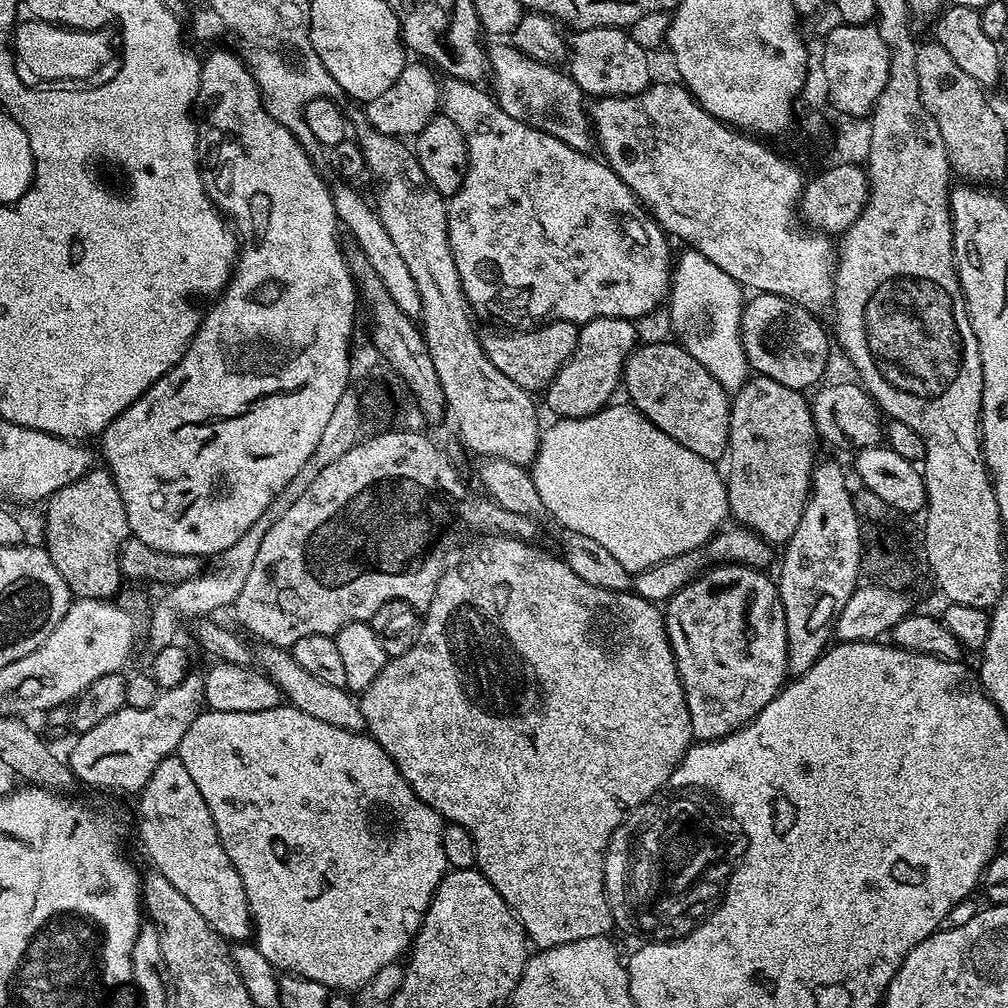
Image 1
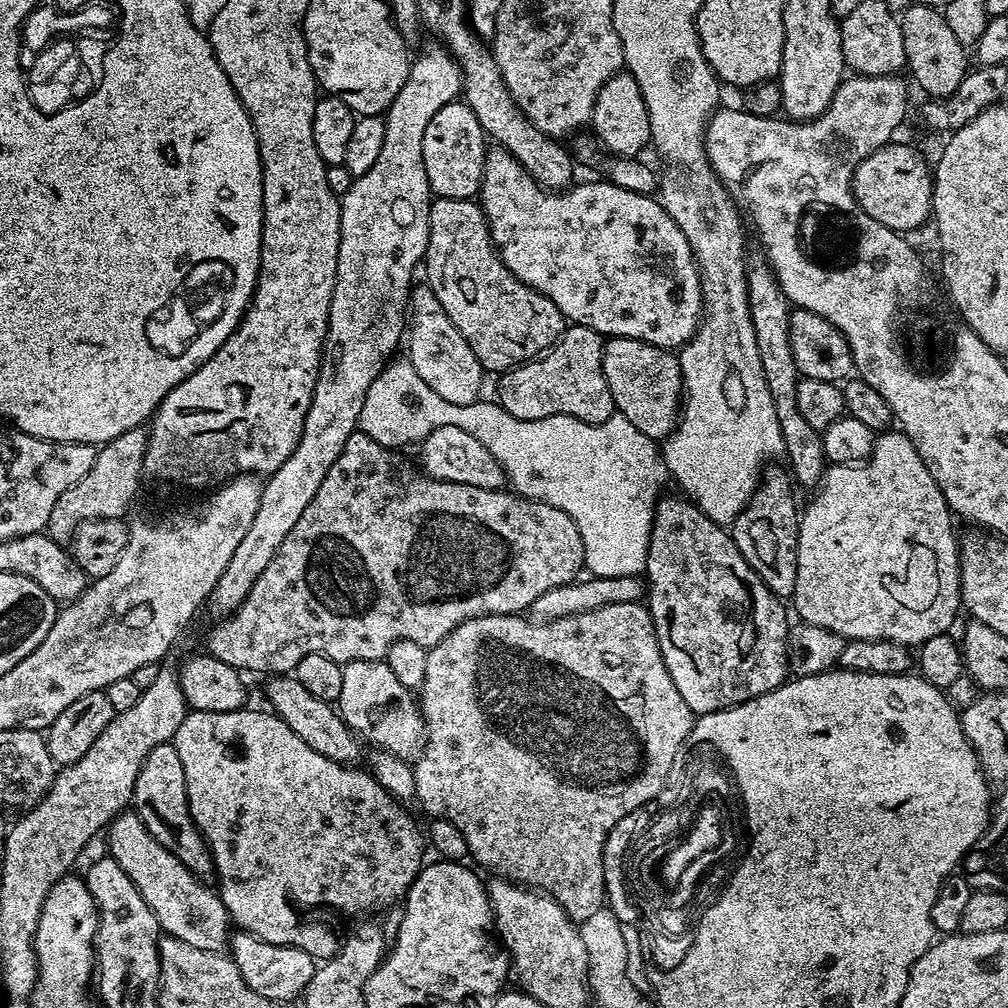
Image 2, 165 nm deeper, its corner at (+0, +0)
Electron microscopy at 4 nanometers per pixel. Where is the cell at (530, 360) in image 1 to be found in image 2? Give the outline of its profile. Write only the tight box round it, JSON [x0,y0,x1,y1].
[422,196,566,374]

